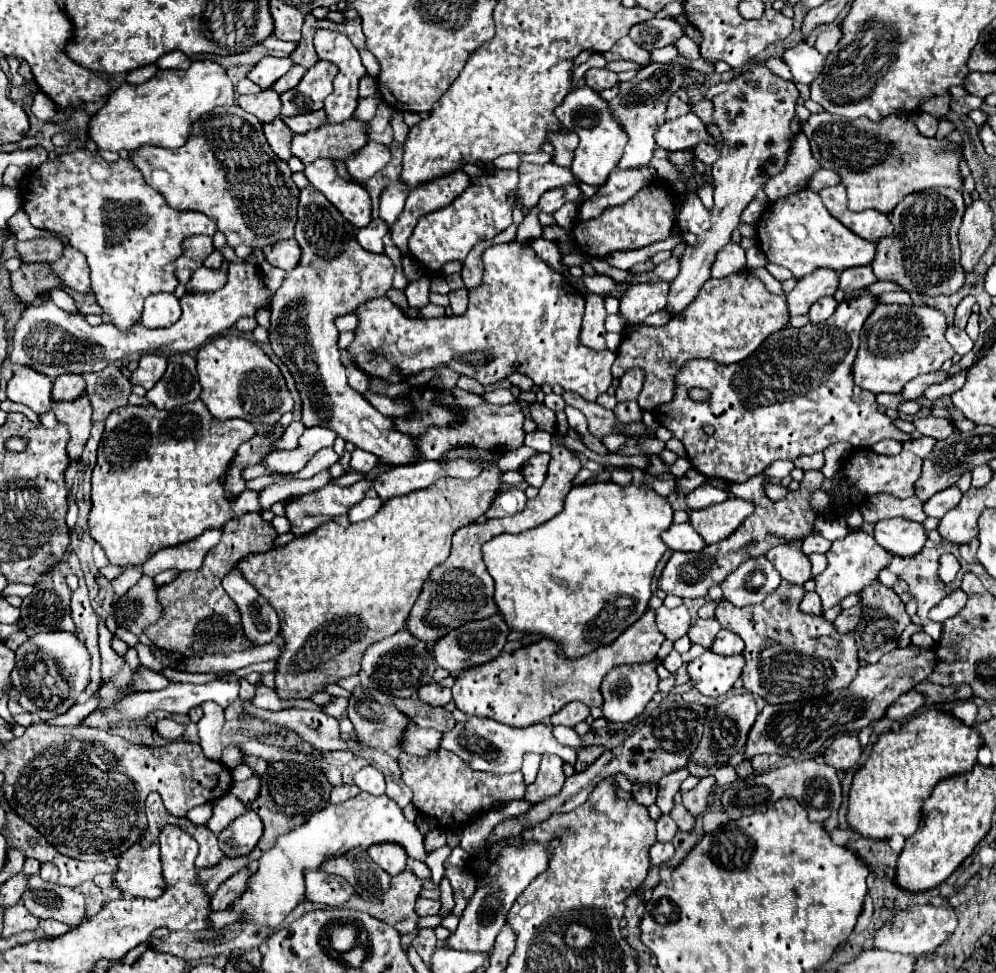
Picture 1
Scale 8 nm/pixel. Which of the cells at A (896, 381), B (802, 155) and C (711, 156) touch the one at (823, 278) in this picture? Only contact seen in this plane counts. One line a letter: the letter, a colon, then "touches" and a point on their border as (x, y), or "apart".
A: apart
B: apart
C: apart

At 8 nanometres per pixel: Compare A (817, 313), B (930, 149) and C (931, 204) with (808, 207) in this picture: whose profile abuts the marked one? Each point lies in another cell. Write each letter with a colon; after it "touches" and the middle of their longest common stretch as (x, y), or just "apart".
A: apart
B: touches (835, 171)
C: touches (875, 253)

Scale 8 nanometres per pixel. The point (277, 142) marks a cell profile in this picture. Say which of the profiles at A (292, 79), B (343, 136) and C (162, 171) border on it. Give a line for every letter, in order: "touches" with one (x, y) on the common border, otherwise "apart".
A: apart
B: touches (291, 144)
C: touches (270, 145)

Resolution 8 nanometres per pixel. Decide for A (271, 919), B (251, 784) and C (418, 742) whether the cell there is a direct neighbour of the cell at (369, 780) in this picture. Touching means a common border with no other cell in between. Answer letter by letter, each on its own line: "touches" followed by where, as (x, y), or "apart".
A: touches (372, 794)
B: apart
C: apart

